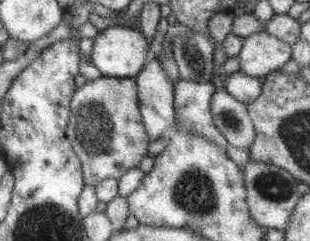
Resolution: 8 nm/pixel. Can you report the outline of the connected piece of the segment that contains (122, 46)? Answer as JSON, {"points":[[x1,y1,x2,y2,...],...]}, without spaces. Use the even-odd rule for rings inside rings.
{"points":[[128,25,109,26,94,41,89,62,103,76,135,78,150,58,150,43,140,29]]}

